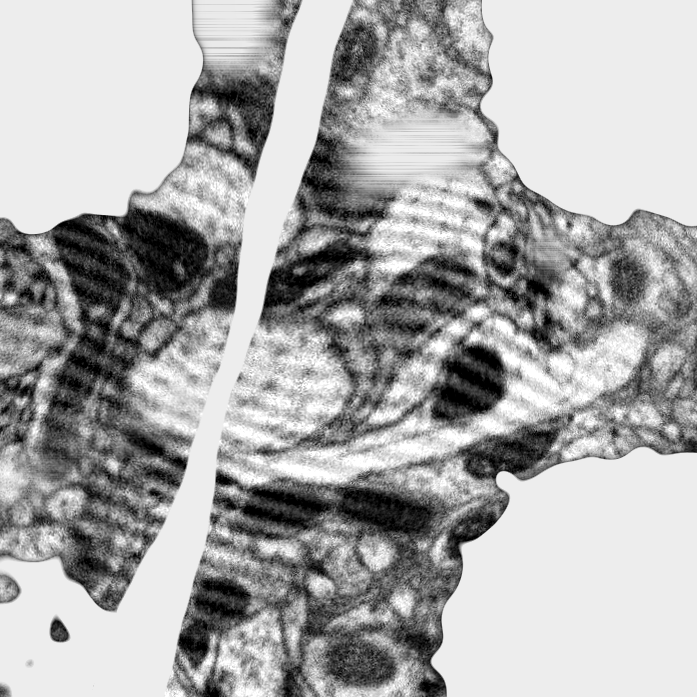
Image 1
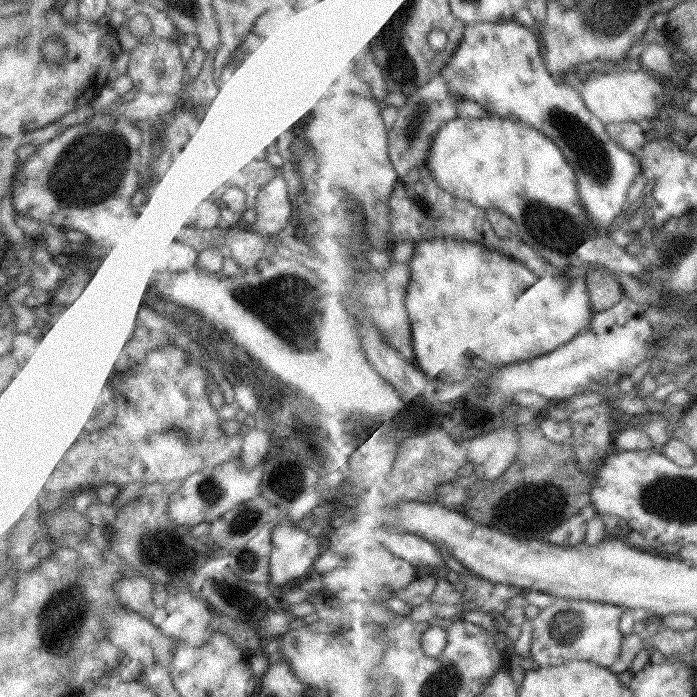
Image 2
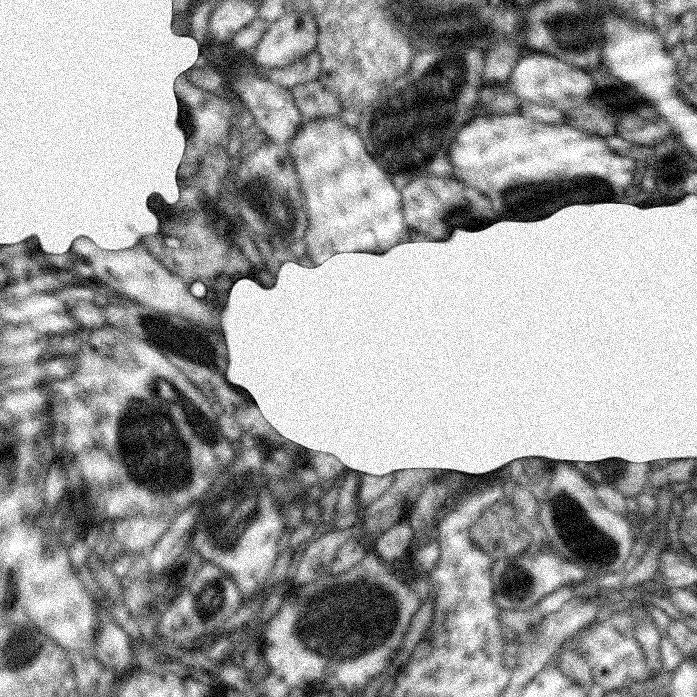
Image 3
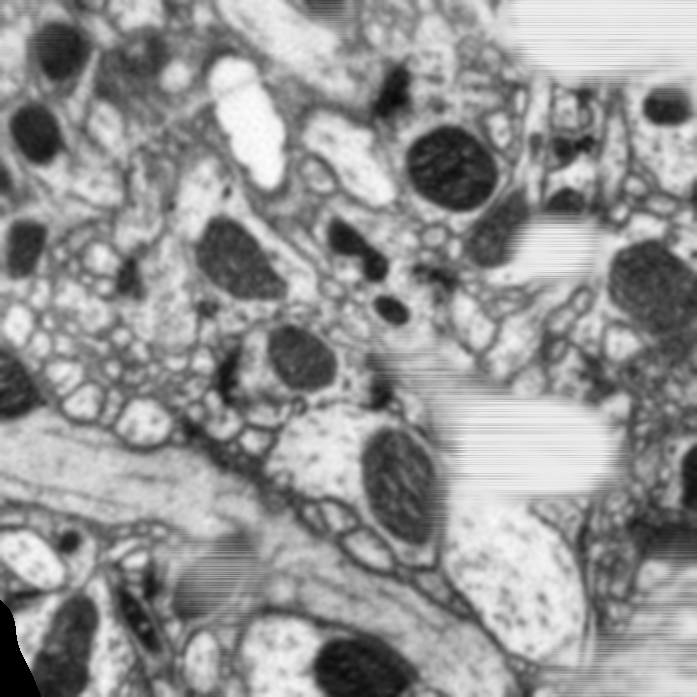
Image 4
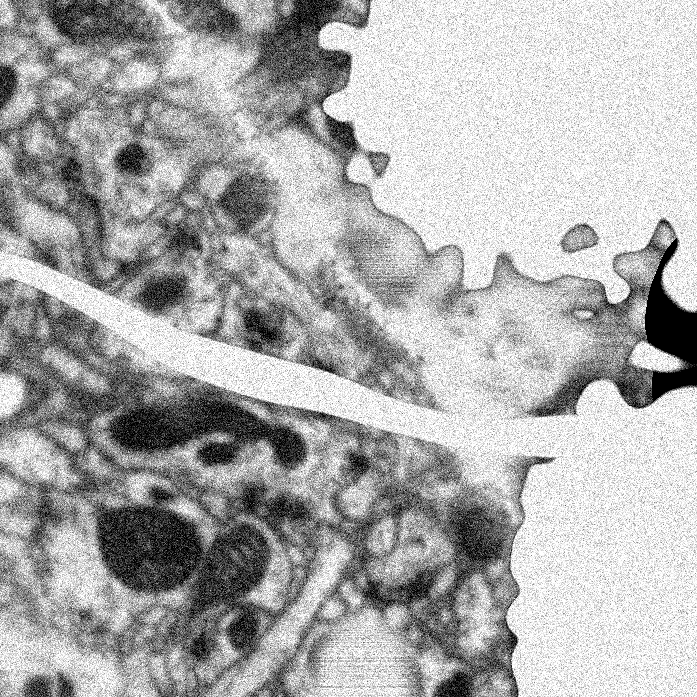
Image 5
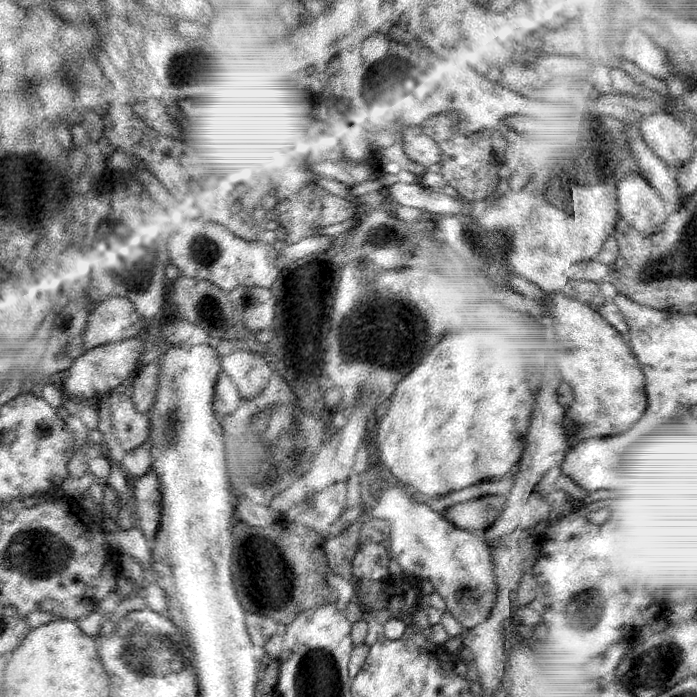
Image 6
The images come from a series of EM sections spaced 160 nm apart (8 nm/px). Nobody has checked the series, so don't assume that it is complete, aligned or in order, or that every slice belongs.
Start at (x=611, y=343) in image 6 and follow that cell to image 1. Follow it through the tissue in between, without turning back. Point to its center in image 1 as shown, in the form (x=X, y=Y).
(x=168, y=221)

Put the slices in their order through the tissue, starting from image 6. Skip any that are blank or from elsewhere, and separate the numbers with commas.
6, 2, 1, 3, 5, 4

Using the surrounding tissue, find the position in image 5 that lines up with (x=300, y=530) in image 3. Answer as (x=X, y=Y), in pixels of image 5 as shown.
(x=308, y=578)

